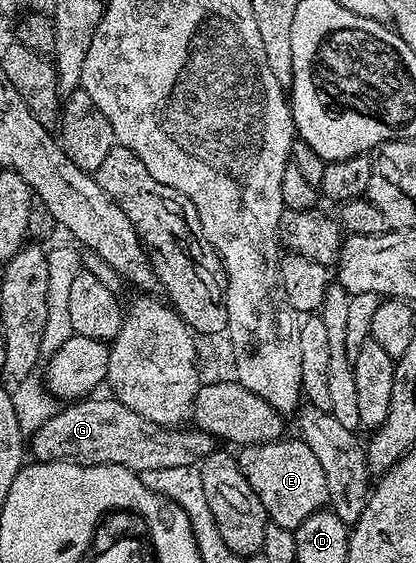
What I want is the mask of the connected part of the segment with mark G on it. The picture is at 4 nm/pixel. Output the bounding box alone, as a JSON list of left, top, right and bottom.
[31,396,218,472]

